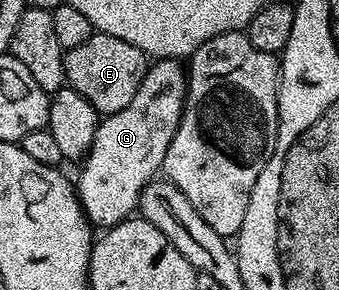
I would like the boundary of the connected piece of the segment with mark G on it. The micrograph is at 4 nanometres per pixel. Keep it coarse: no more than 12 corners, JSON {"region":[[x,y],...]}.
{"region":[[184,63],[148,65],[82,159],[92,227],[136,213],[183,119]]}

